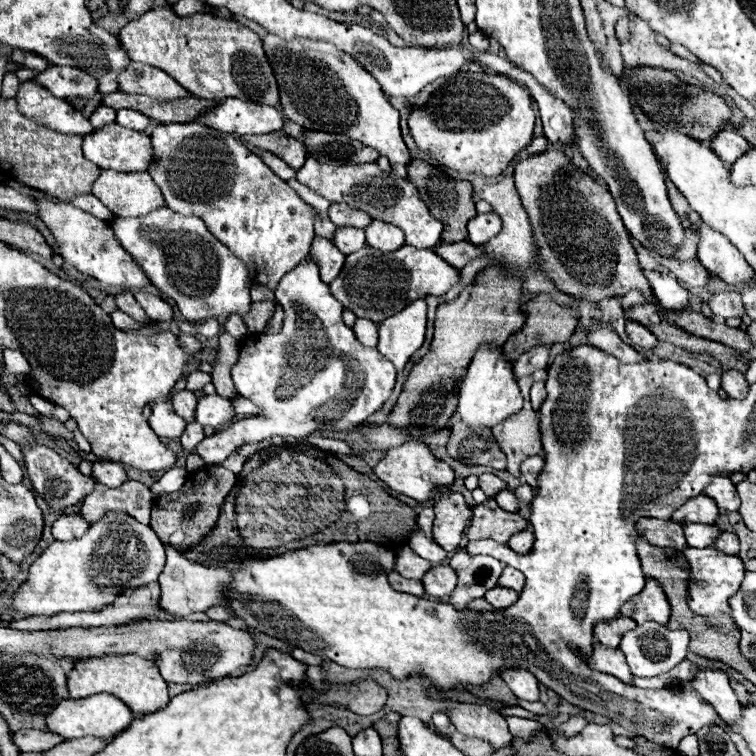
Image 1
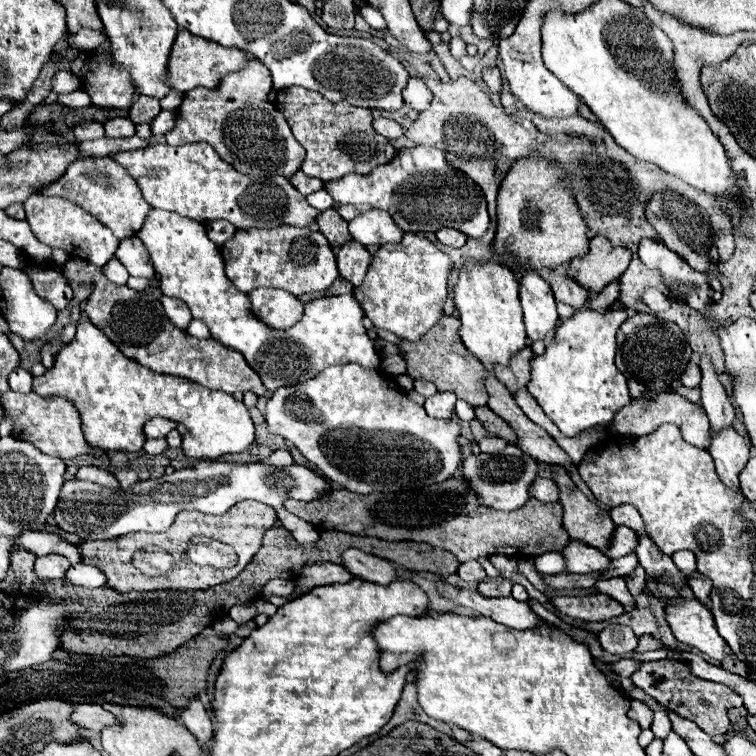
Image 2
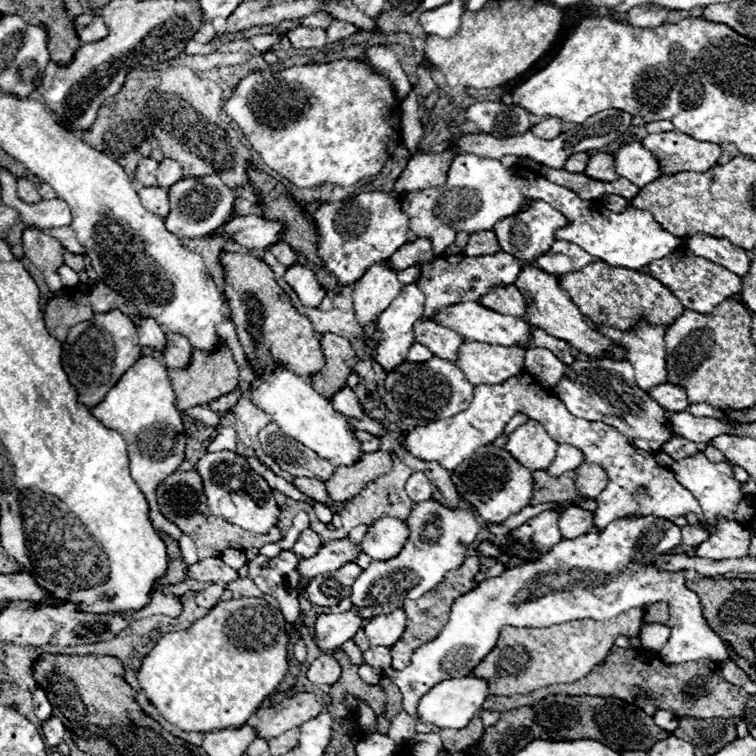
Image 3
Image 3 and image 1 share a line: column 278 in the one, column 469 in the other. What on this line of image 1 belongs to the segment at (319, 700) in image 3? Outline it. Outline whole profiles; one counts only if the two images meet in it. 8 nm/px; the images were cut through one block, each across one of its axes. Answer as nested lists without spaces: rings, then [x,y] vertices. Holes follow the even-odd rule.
[[[450,704],[446,706],[450,722],[458,732],[488,740],[496,750],[512,742],[504,716],[490,706],[480,704]]]

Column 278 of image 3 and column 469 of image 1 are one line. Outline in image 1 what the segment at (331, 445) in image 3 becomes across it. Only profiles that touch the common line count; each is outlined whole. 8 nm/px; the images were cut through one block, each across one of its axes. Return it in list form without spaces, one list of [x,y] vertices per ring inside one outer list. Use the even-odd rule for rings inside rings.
[[[480,348],[474,356],[474,360],[468,366],[468,372],[458,388],[458,416],[468,426],[484,426],[492,428],[500,424],[500,420],[506,420],[508,416],[522,410],[522,394],[518,390],[516,378],[512,374],[512,364],[502,358],[500,348],[488,350]]]

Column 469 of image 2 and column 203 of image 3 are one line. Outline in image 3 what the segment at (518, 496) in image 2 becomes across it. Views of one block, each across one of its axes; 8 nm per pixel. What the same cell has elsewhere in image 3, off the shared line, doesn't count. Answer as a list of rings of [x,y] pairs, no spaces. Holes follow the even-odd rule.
[[[230,450],[208,452],[204,458],[198,460],[196,472],[204,480],[204,494],[208,498],[208,506],[214,516],[228,520],[230,524],[238,524],[248,532],[258,532],[258,534],[264,534],[278,524],[282,512],[276,502],[274,490],[260,474],[256,474],[250,468],[250,464],[242,454]]]

